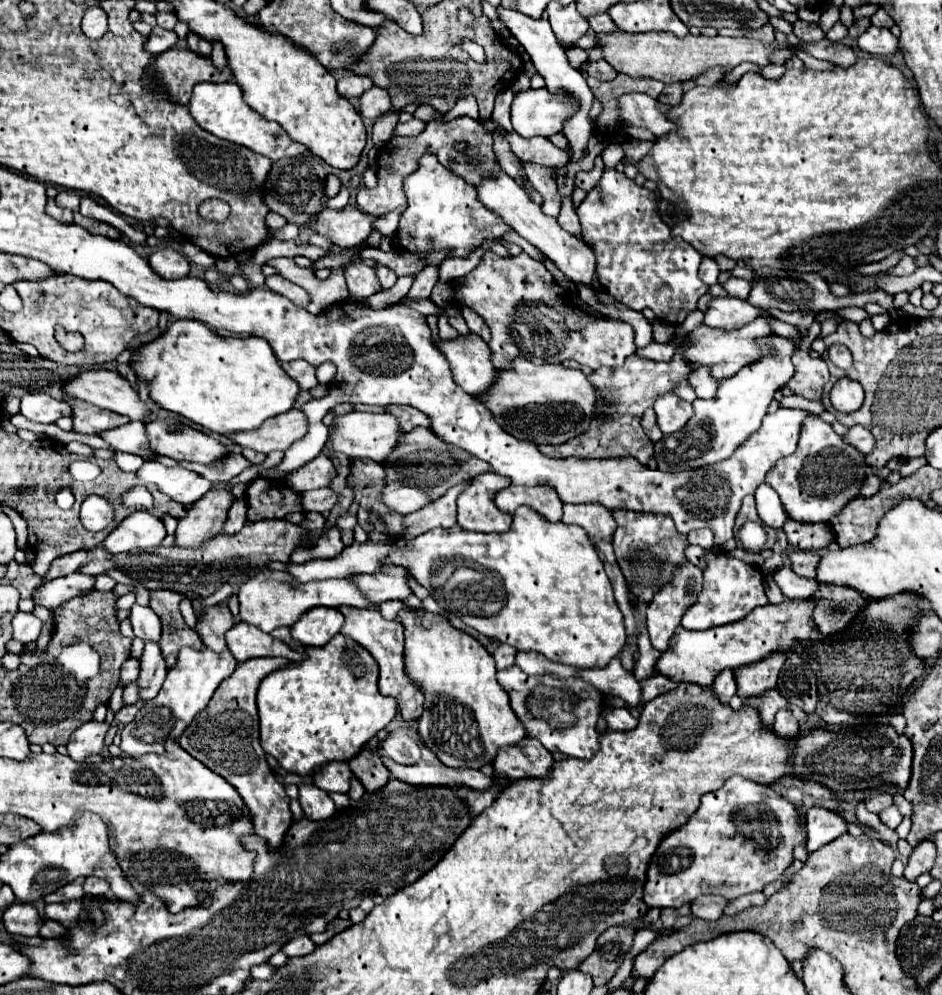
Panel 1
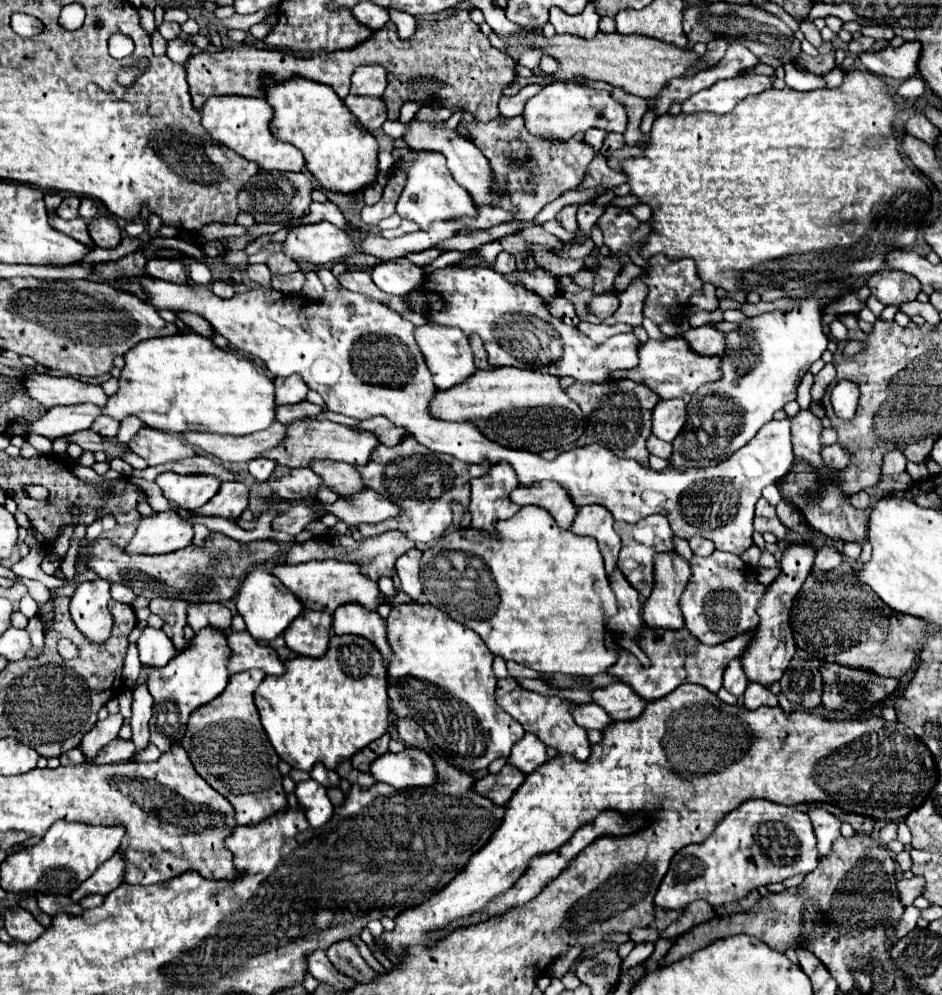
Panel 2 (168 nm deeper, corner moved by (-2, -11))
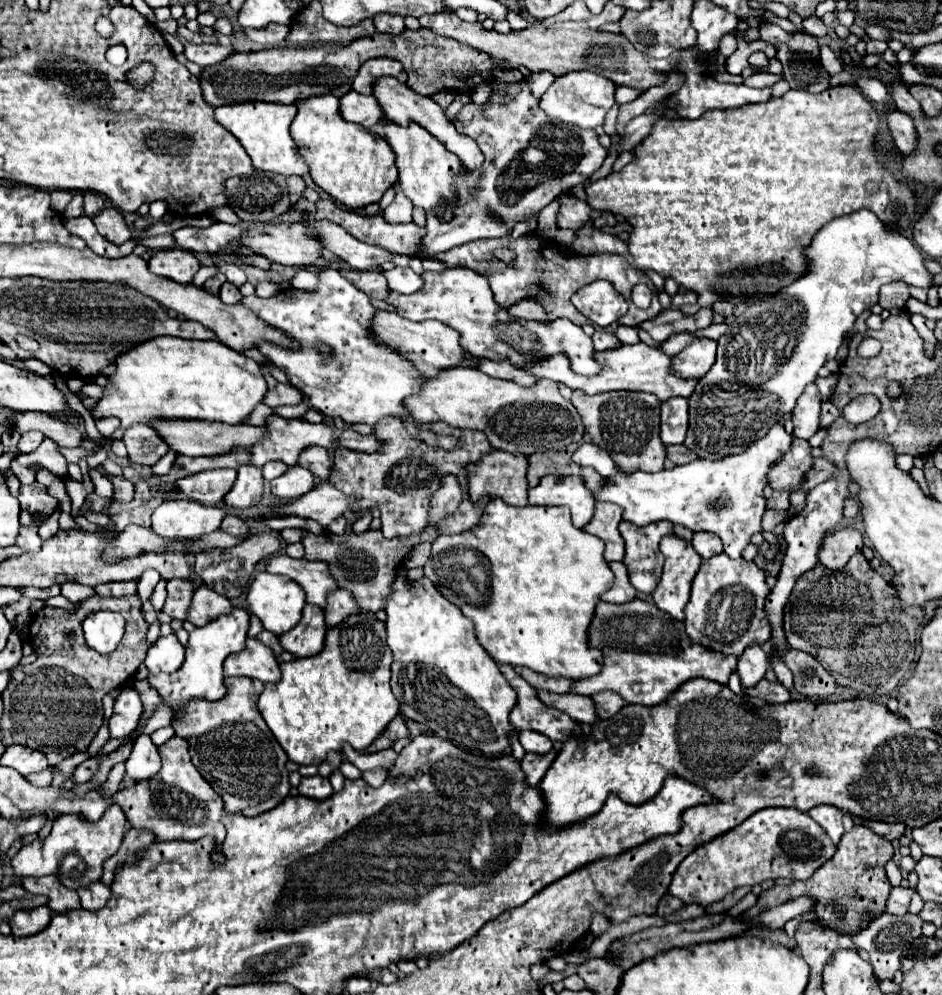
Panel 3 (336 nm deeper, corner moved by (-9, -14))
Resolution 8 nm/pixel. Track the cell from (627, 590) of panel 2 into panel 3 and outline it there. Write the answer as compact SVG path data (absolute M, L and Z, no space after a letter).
M611 562L609 564L613 574L615 574L615 584L611 586L609 592L605 592L601 596L603 602L609 602L609 604L627 604L631 600L637 598L637 590L629 584L629 576L627 576L627 568L623 562Z

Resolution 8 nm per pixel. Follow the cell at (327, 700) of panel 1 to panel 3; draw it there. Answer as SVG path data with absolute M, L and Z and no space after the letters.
M349 616L343 624L339 624L339 628L331 628L327 632L325 648L317 656L283 662L283 678L275 684L265 684L265 690L259 696L259 712L287 752L289 760L299 766L319 766L329 752L341 752L345 744L363 752L375 738L379 738L389 722L399 714L399 702L395 700L389 684L391 662L393 656L387 646L385 624L375 616Z

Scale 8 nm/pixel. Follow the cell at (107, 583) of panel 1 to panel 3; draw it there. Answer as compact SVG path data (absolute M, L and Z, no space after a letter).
M147 570L139 578L139 582L137 582L137 596L141 598L141 602L147 602L149 600L149 596L151 596L151 592L153 592L153 588L155 588L155 584L159 580L161 580L161 576L157 572L151 572L151 570Z

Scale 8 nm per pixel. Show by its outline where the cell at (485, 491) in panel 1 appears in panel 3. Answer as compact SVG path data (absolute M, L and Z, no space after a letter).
M493 450L491 456L483 456L475 468L469 468L469 498L479 502L483 496L501 498L509 506L527 506L527 458L511 456L509 452Z

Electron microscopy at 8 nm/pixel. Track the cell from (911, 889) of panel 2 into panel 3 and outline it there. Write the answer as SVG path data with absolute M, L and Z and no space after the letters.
M895 886L895 888L891 890L889 900L887 900L887 912L889 912L889 914L895 914L895 916L907 914L909 904L911 904L911 896L913 896L913 894L915 894L913 888Z

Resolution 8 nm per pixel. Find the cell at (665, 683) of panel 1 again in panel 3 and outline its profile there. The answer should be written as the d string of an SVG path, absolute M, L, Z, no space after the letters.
M605 690L605 692L599 692L595 696L591 696L599 708L599 718L611 718L615 716L627 702L617 694L617 692L611 692L611 690Z

